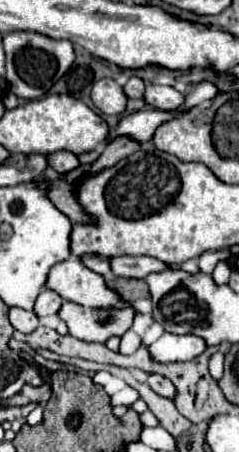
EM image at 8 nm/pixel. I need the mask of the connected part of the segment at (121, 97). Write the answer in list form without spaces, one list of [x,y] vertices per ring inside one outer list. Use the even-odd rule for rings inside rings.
[[[99,79],[91,89],[91,101],[105,115],[123,115],[127,107],[127,95],[123,87],[113,79]]]

